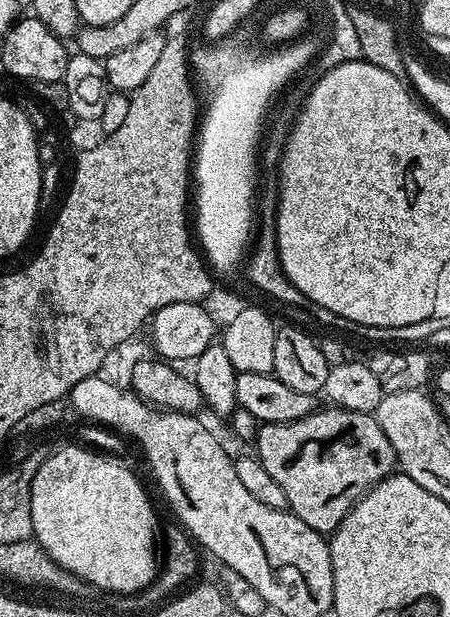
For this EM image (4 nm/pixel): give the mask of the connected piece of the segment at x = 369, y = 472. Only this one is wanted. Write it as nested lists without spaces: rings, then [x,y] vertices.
[[[317,408],[309,416],[285,424],[269,422],[260,425],[253,446],[259,449],[257,457],[266,472],[281,486],[291,513],[305,520],[305,524],[309,524],[309,528],[318,534],[330,536],[368,490],[373,489],[383,478],[396,473],[397,463],[393,444],[389,444],[385,432],[381,432],[381,424],[374,414],[326,409]]]

